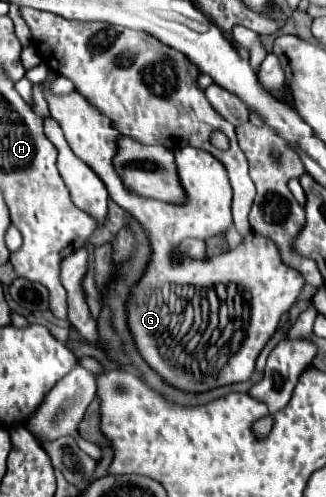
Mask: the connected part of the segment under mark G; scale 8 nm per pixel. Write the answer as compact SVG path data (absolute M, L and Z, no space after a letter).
M51 70L41 84L51 118L59 122L71 150L105 182L111 200L139 222L151 242L147 268L131 288L125 304L127 326L133 334L139 356L161 376L163 382L191 394L203 394L219 386L249 380L259 352L275 336L279 318L301 294L305 278L281 260L275 242L259 234L247 234L237 250L229 250L219 258L205 262L189 260L185 256L177 258L173 250L179 244L179 232L181 240L207 240L225 232L233 224L233 193L225 166L205 150L191 146L177 148L175 164L187 194L183 206L165 204L131 192L113 168L119 130L79 92L65 96L53 94L49 86L55 76L57 74Z

